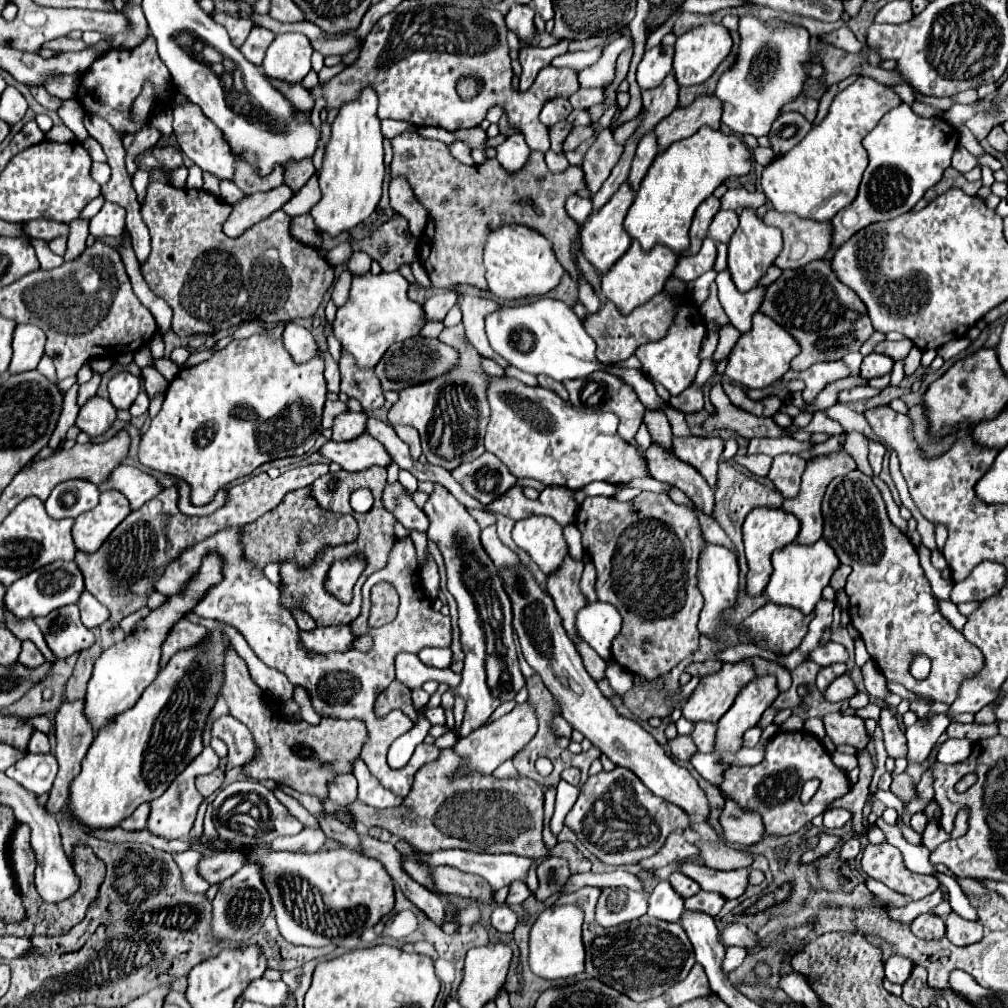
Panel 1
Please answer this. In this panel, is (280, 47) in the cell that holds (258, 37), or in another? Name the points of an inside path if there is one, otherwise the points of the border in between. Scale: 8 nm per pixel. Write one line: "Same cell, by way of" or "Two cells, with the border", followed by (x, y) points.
Two cells, with the border (261, 67), (267, 48), (271, 45), (271, 42), (273, 42), (276, 35)

